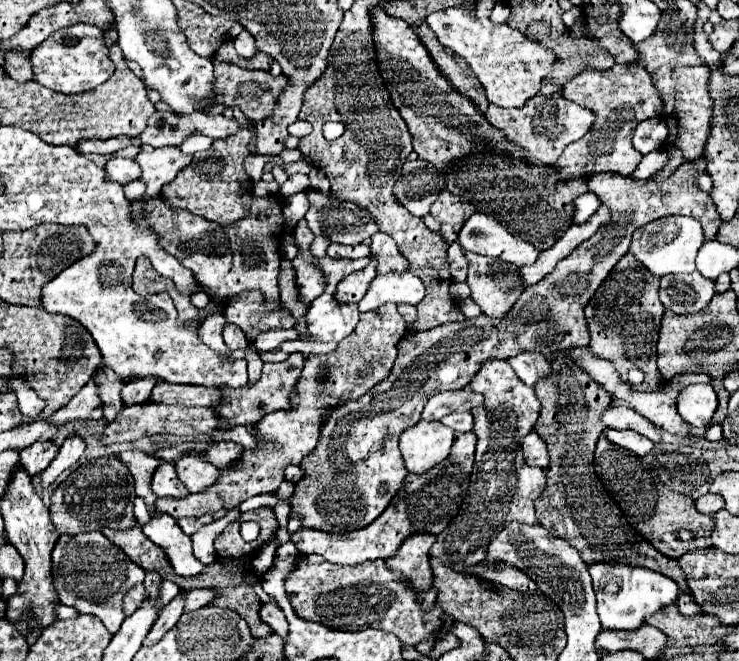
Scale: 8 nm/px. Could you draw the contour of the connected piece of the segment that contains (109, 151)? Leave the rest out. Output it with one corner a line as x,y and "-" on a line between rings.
118,136
118,138
110,138
108,142
100,142
100,140
94,140
94,142
86,142
82,144
82,152
94,152
94,154
99,155
113,155
128,146
128,144
134,144
134,138
128,138
128,136

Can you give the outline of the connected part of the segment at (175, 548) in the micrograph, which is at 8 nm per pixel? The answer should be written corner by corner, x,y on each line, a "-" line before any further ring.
154,516
142,530
156,546
160,546
166,552
168,562
178,576
190,578
204,570
204,564
192,554
190,536
186,536
180,530
172,516

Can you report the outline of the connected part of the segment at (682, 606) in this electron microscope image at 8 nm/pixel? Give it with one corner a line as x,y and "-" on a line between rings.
684,592
678,594
678,598
676,598
674,604
678,606
678,610
680,610
684,616
694,616
694,614
700,612
700,608
696,606
696,602
692,602
692,596
690,596
690,594
684,594

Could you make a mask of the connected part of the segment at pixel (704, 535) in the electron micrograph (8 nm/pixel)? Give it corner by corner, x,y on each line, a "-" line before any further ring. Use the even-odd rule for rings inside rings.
660,490
660,510
656,510
656,518
648,518
648,522
644,522
644,518
640,518
640,526
636,526
636,532
648,540
656,550
660,550
660,554
678,560
682,554
696,550
696,548
704,548
704,542
708,542
712,530
714,530
714,518
708,514
700,514
696,510
696,506
692,506
692,498
684,496
684,498
676,498
676,492
672,490
672,494
668,494
668,490
-
680,528
688,528
694,532
694,540
690,542
680,542
678,540
678,530

